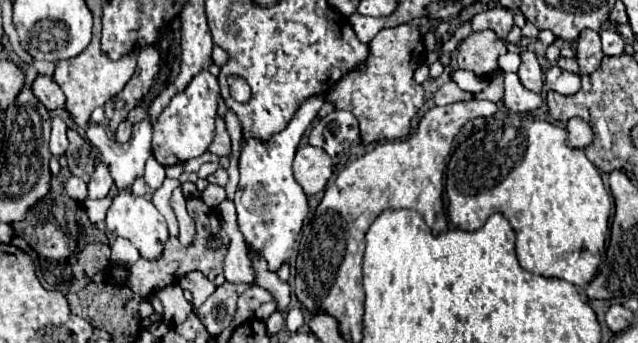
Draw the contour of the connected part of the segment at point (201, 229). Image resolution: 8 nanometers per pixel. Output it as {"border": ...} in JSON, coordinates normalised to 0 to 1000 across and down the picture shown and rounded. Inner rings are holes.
{"border":[[[298,577],[292,589],[295,601],[295,624],[304,636],[307,647],[307,688],[295,717],[285,717],[282,700],[276,688],[266,688],[263,706],[259,708],[257,735],[245,752],[245,758],[232,758],[232,752],[216,752],[216,764],[210,776],[204,776],[204,828],[201,840],[210,845],[213,857],[219,857],[223,869],[232,869],[235,857],[248,851],[257,834],[266,828],[279,828],[282,810],[288,810],[295,793],[317,793],[326,816],[335,816],[342,799],[348,799],[348,764],[357,729],[357,688],[345,659],[345,624],[342,612],[323,601],[313,577]]]}

